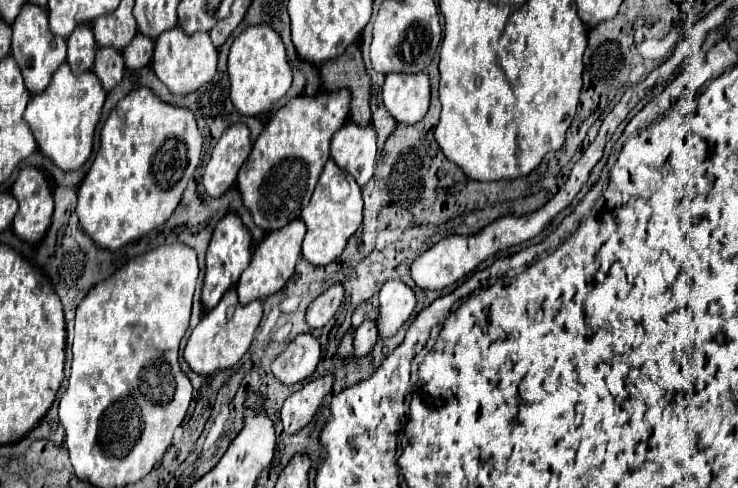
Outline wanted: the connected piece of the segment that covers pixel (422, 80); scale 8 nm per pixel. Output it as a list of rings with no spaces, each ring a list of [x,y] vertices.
[[[424,72],[388,74],[382,88],[382,102],[400,124],[418,124],[430,104],[430,82]]]

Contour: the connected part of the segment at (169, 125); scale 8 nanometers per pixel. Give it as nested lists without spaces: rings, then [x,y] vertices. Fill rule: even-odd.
[[[142,86],[132,90],[116,104],[116,110],[110,112],[100,134],[100,150],[78,188],[76,214],[82,230],[94,240],[94,244],[118,250],[164,224],[180,204],[186,184],[200,164],[202,144],[192,110],[162,102],[150,88]]]

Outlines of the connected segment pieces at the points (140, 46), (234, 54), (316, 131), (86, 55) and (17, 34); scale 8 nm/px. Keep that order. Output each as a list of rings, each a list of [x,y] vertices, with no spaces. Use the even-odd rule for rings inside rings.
[[[138,32],[132,38],[132,42],[122,50],[122,56],[124,56],[124,62],[128,68],[138,70],[138,68],[144,68],[150,64],[152,52],[154,52],[154,40],[150,40],[148,36]]]
[[[268,24],[248,26],[240,36],[234,38],[228,56],[230,76],[230,100],[236,110],[244,116],[262,116],[274,102],[278,102],[292,84],[292,70],[286,58],[286,46],[280,34]]]
[[[346,88],[330,94],[322,92],[322,96],[300,94],[272,114],[254,142],[246,164],[242,164],[238,172],[238,190],[258,228],[272,232],[286,226],[290,220],[300,218],[302,208],[308,204],[318,176],[330,158],[330,140],[334,132],[346,124],[348,114],[350,92]]]
[[[78,24],[68,36],[68,64],[74,72],[86,72],[94,64],[96,40],[90,24]]]
[[[24,4],[20,8],[18,18],[12,24],[12,56],[22,68],[22,76],[26,82],[26,88],[32,94],[40,94],[52,80],[52,74],[58,70],[58,66],[66,60],[66,40],[60,36],[54,36],[48,28],[48,10],[36,4]]]

